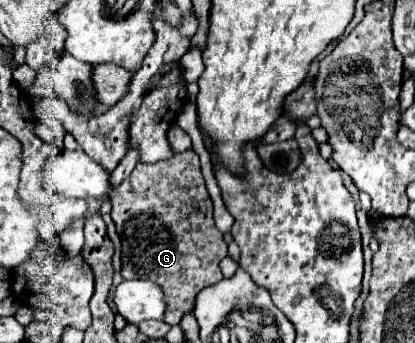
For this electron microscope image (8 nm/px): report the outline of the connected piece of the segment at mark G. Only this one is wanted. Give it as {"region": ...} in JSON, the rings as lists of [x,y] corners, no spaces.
{"region":[[[185,150],[173,154],[167,162],[139,162],[131,176],[115,188],[115,194],[111,194],[109,202],[113,206],[113,222],[123,244],[123,278],[141,278],[159,284],[167,298],[167,314],[163,322],[171,326],[179,324],[181,316],[193,310],[193,302],[199,290],[223,278],[219,270],[219,260],[227,254],[223,234],[213,224],[213,204],[201,176],[199,156],[195,154],[195,150]]]}

